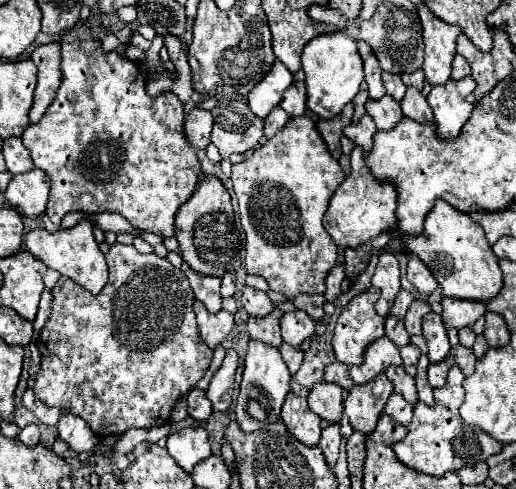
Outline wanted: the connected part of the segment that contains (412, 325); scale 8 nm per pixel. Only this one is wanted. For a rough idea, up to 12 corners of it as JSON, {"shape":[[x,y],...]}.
{"shape":[[415,299],[405,315],[409,335],[421,335],[421,319],[431,307]]}

